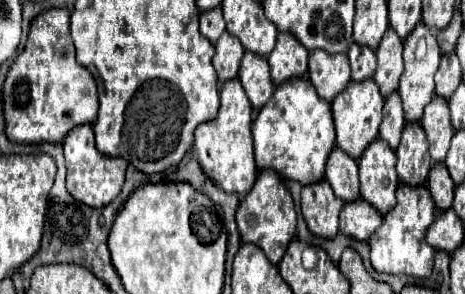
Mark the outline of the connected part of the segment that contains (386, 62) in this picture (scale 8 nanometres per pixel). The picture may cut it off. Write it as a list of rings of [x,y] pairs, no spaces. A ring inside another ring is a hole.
[[[389,28],[377,48],[377,72],[373,76],[383,96],[389,96],[399,88],[399,78],[403,74],[403,40]]]

